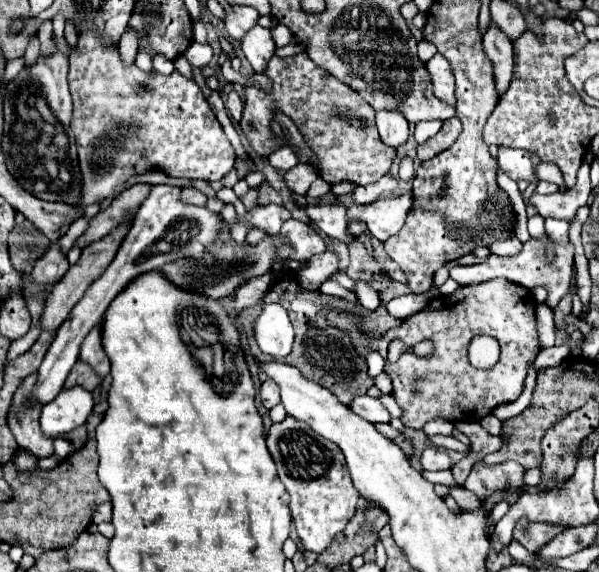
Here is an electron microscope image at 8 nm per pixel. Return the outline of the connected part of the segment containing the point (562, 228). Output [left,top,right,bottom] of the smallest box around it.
[546,218,570,242]

